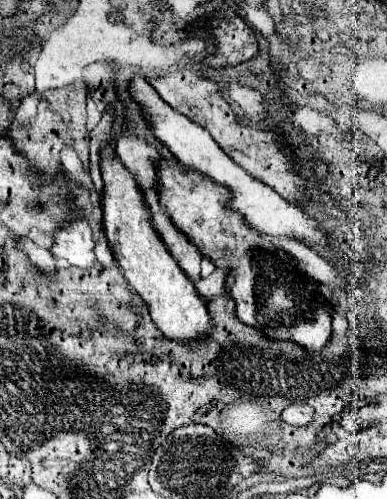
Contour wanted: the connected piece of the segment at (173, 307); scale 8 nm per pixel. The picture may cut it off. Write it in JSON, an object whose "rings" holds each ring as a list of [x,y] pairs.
{"rings":[[[105,146],[101,154],[103,154],[101,172],[103,172],[103,182],[105,182],[103,226],[127,282],[145,300],[145,304],[149,304],[149,314],[153,322],[159,326],[159,330],[167,338],[191,342],[195,338],[209,336],[213,324],[207,314],[205,302],[199,298],[193,282],[179,268],[175,258],[167,252],[163,240],[153,228],[151,218],[149,218],[149,208],[137,186],[137,178],[121,164],[113,148]]]}

